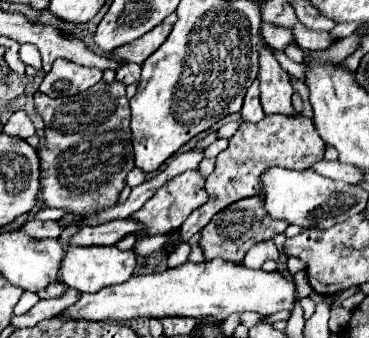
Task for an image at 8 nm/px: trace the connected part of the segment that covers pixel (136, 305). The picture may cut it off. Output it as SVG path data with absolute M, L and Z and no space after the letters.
M221 258L211 262L185 262L177 268L167 268L157 274L139 274L131 276L123 284L101 288L93 294L81 294L77 304L65 308L61 318L77 320L131 320L131 318L163 318L163 316L193 316L207 318L215 316L217 320L229 318L233 312L257 312L257 314L275 314L281 310L293 308L293 280L287 280L279 272L249 270L243 264L231 264Z

